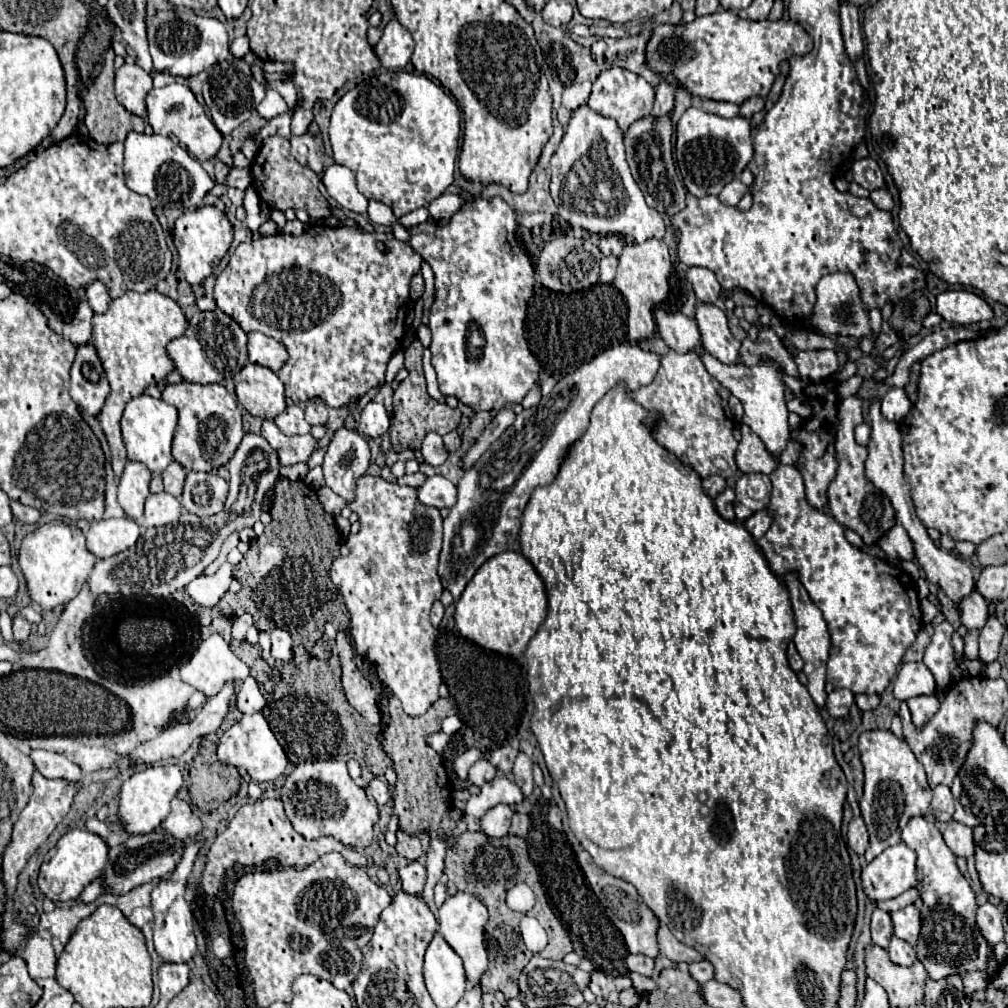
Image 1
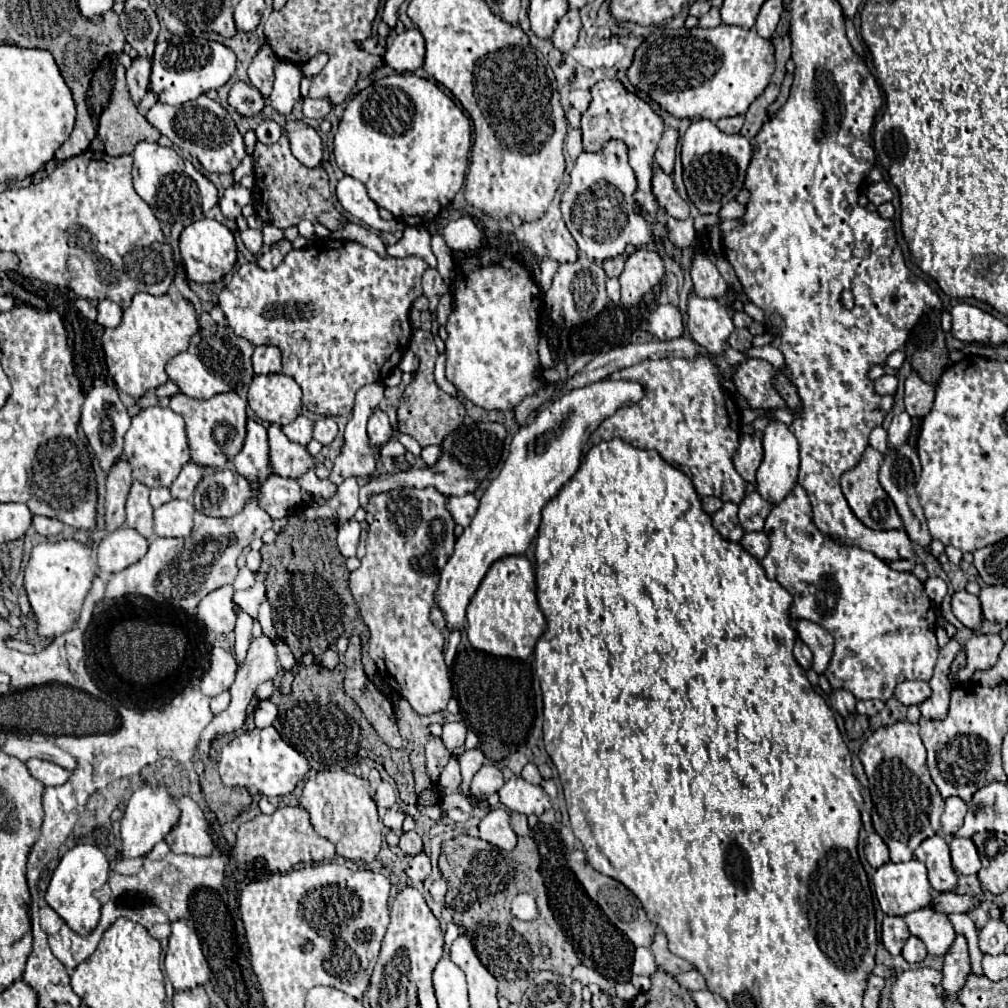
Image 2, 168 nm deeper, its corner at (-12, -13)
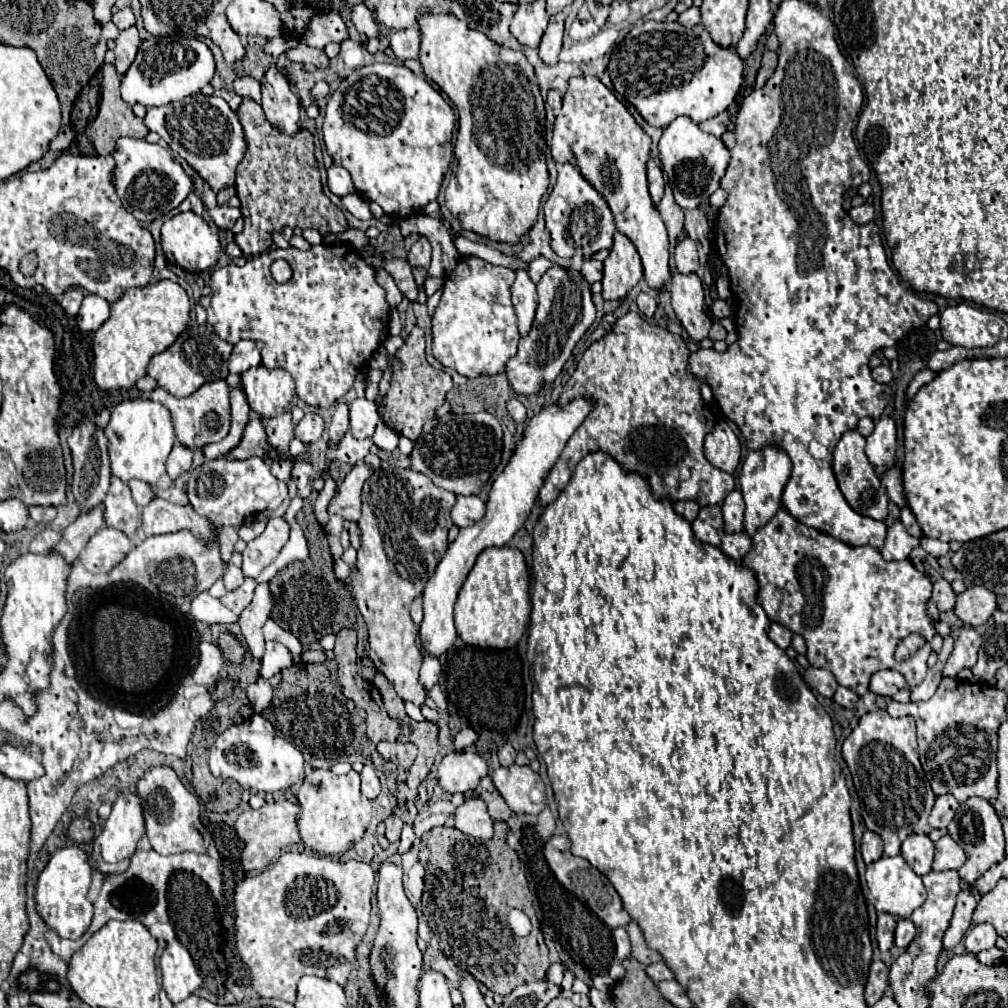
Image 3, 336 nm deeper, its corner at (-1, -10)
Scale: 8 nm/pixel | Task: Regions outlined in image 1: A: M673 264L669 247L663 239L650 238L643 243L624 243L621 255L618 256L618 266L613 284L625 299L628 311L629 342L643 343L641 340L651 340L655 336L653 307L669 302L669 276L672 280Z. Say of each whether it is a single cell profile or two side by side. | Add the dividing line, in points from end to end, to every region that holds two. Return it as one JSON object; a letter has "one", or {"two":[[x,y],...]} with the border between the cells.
{"A":"one"}

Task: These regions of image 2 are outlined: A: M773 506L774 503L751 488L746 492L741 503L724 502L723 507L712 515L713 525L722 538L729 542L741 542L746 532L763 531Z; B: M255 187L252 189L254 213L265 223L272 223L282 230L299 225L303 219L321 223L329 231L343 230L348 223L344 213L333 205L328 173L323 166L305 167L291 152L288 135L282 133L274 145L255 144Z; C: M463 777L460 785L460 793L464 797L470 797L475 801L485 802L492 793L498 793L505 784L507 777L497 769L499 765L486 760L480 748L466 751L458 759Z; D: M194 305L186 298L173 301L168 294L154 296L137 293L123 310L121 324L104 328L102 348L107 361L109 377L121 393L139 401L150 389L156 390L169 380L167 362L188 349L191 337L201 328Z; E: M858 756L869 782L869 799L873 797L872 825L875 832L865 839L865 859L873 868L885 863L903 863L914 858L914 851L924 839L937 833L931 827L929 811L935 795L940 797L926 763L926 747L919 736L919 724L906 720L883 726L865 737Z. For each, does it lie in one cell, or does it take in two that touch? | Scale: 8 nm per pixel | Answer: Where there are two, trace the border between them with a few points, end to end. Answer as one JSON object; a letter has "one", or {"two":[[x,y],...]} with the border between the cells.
{"A":{"two":[[738,504],[737,518],[745,532]]},"B":"one","C":{"two":[[486,760],[472,776],[469,783],[470,794]]},"D":"one","E":{"two":[[875,831],[888,849],[890,860]]}}

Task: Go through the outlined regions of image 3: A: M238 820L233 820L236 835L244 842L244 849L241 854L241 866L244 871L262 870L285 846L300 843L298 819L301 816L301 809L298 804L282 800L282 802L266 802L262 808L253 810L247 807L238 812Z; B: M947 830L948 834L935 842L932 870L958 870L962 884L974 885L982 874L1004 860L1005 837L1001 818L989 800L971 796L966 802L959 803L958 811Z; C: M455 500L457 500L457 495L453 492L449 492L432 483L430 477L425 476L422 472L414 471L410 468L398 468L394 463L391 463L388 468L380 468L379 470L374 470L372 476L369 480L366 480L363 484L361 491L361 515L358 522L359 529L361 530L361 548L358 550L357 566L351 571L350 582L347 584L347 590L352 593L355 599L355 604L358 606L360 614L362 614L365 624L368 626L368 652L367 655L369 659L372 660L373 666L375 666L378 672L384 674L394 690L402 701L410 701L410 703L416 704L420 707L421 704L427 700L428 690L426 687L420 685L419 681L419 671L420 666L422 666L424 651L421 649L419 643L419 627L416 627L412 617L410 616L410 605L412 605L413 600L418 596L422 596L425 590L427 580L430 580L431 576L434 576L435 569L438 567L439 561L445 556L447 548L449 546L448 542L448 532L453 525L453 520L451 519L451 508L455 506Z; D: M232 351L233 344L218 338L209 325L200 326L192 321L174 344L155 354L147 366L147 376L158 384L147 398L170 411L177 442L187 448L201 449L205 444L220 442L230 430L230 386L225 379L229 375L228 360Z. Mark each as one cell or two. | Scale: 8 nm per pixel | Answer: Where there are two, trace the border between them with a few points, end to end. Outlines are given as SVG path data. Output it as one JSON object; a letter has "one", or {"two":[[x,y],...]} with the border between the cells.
{"A":"one","B":{"two":[[947,834],[965,853],[965,860],[959,869]]},"C":"one","D":{"two":[[224,379],[203,383],[185,396],[173,395],[158,387]]}}

